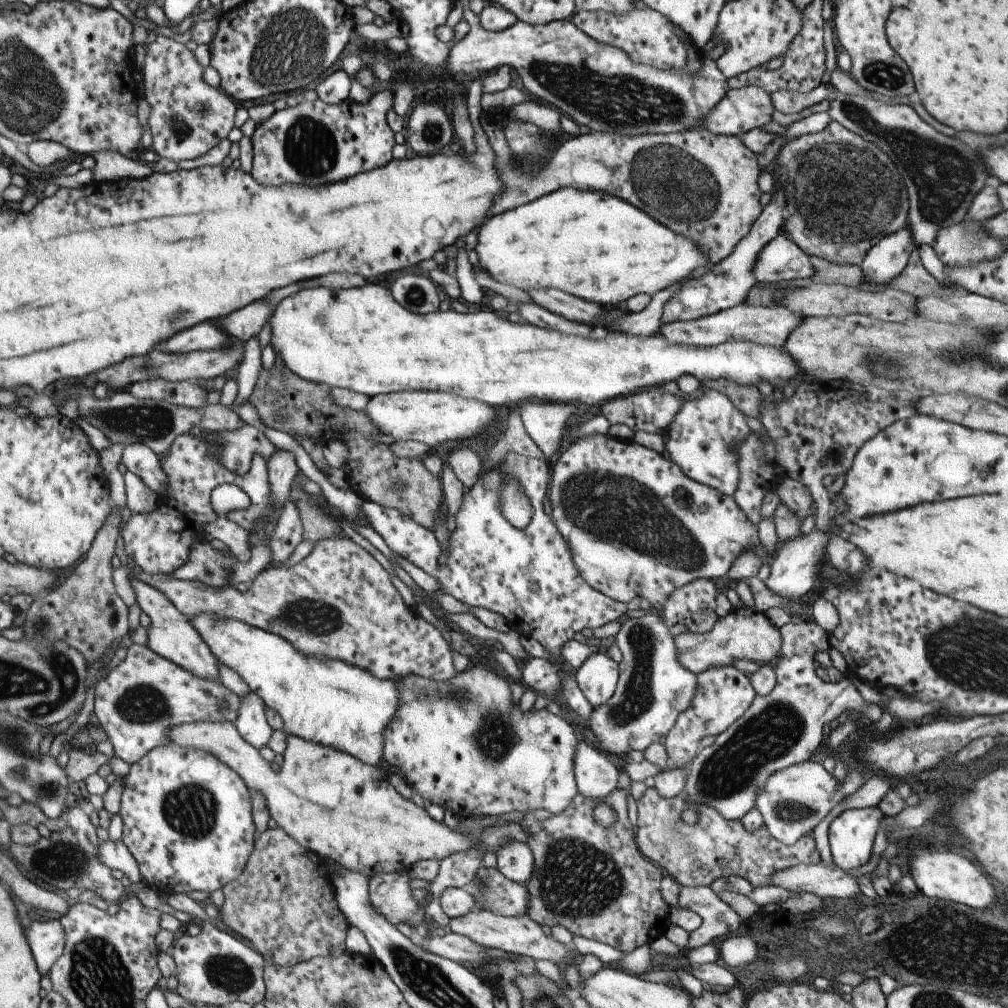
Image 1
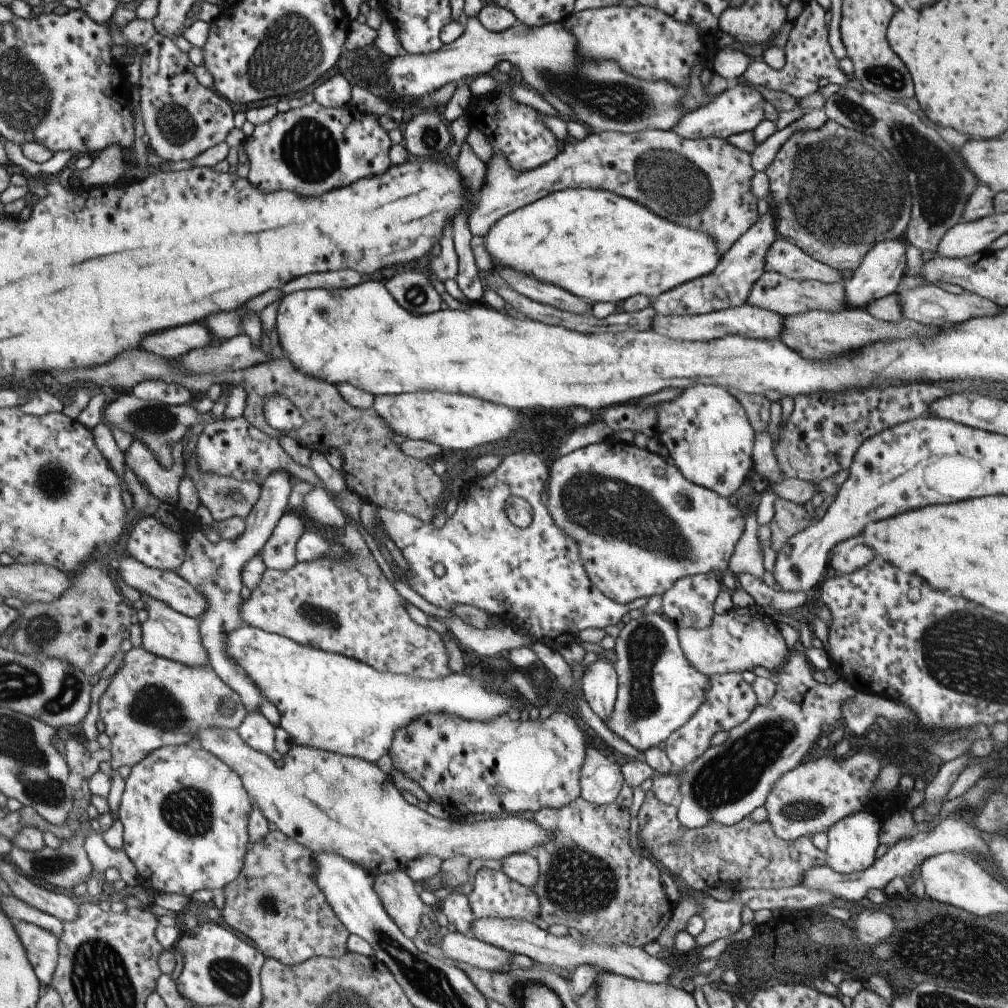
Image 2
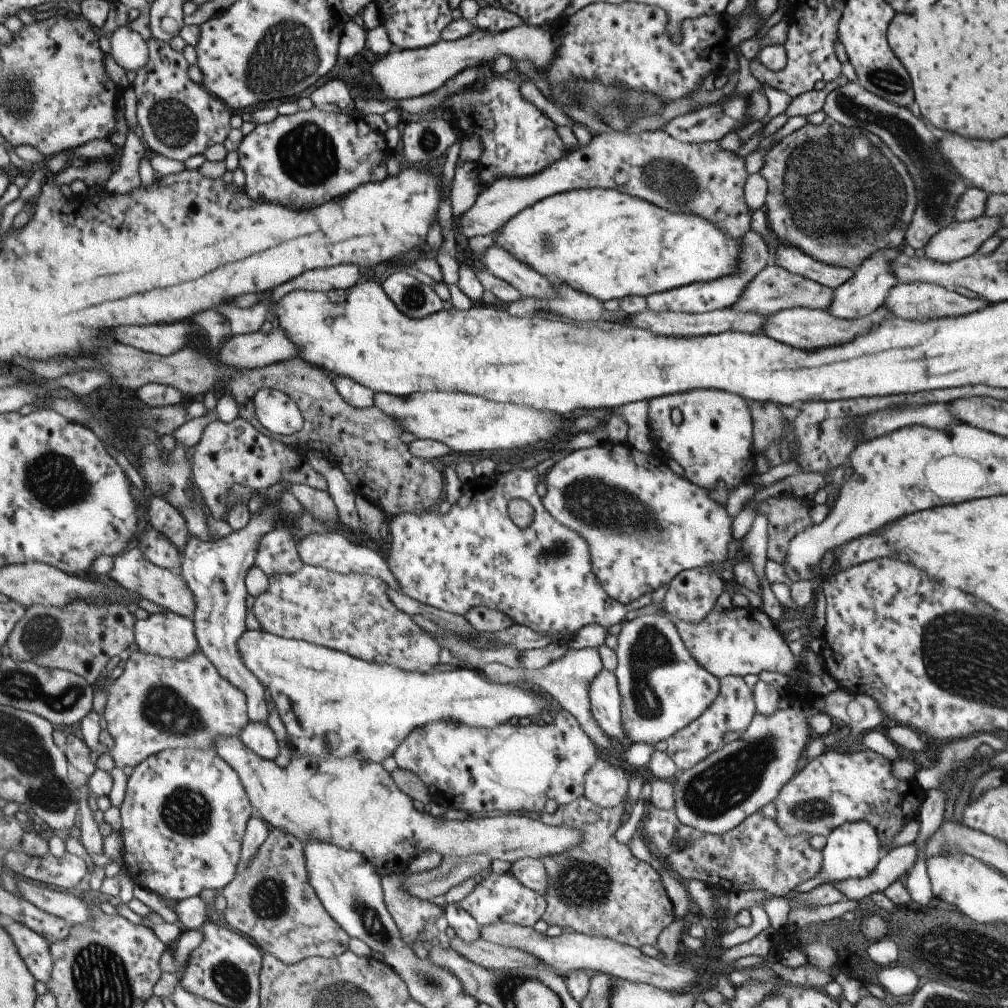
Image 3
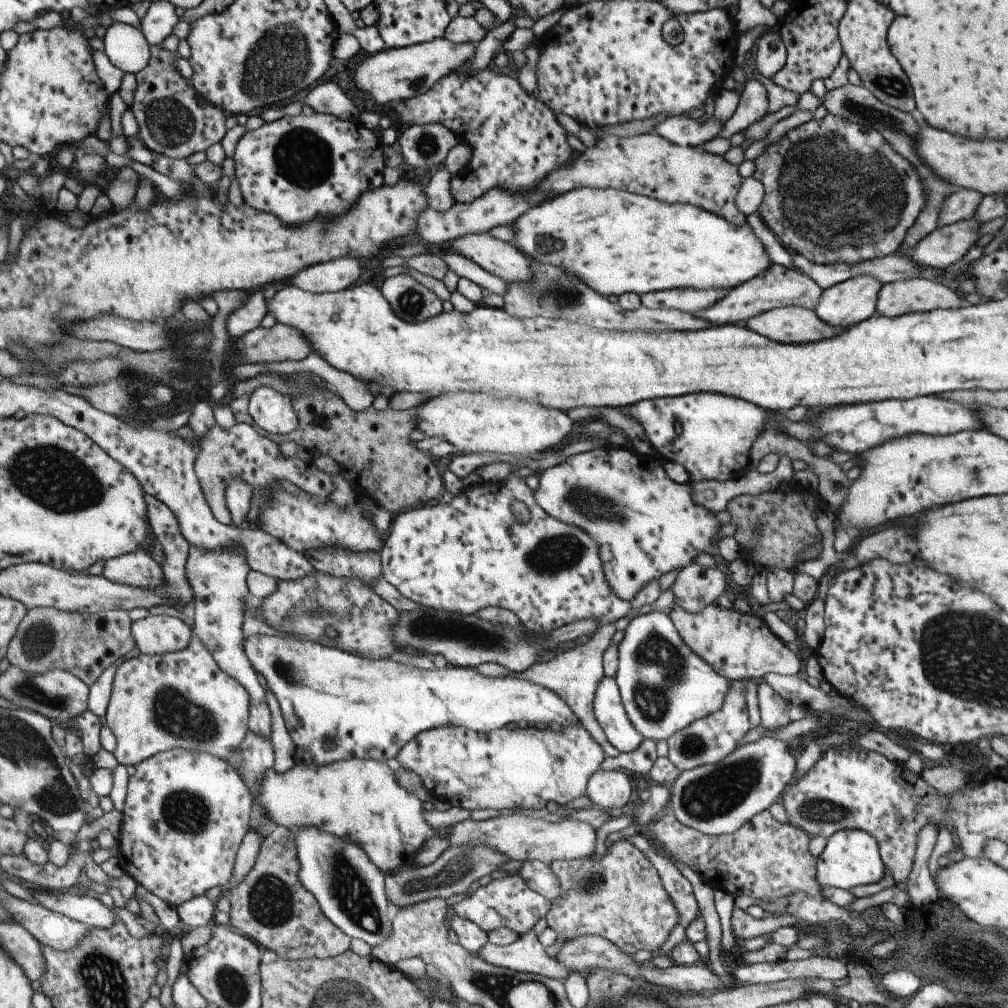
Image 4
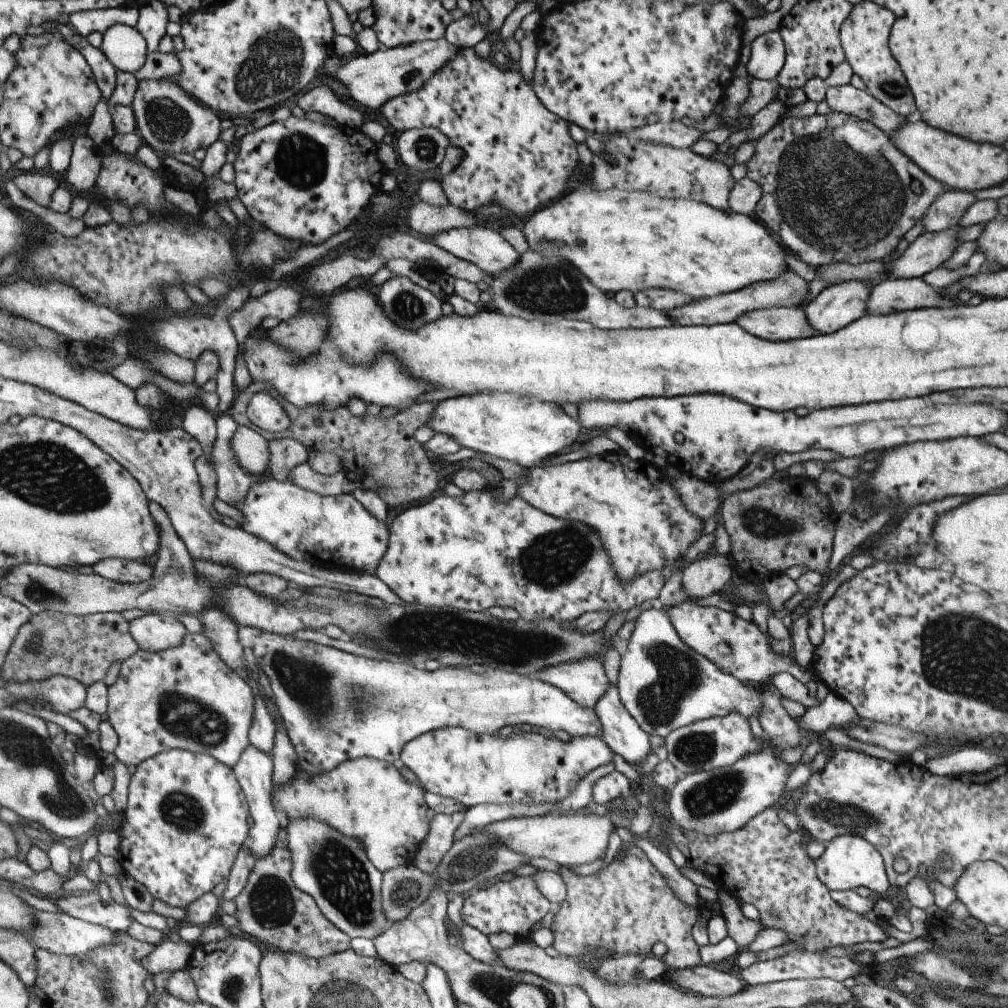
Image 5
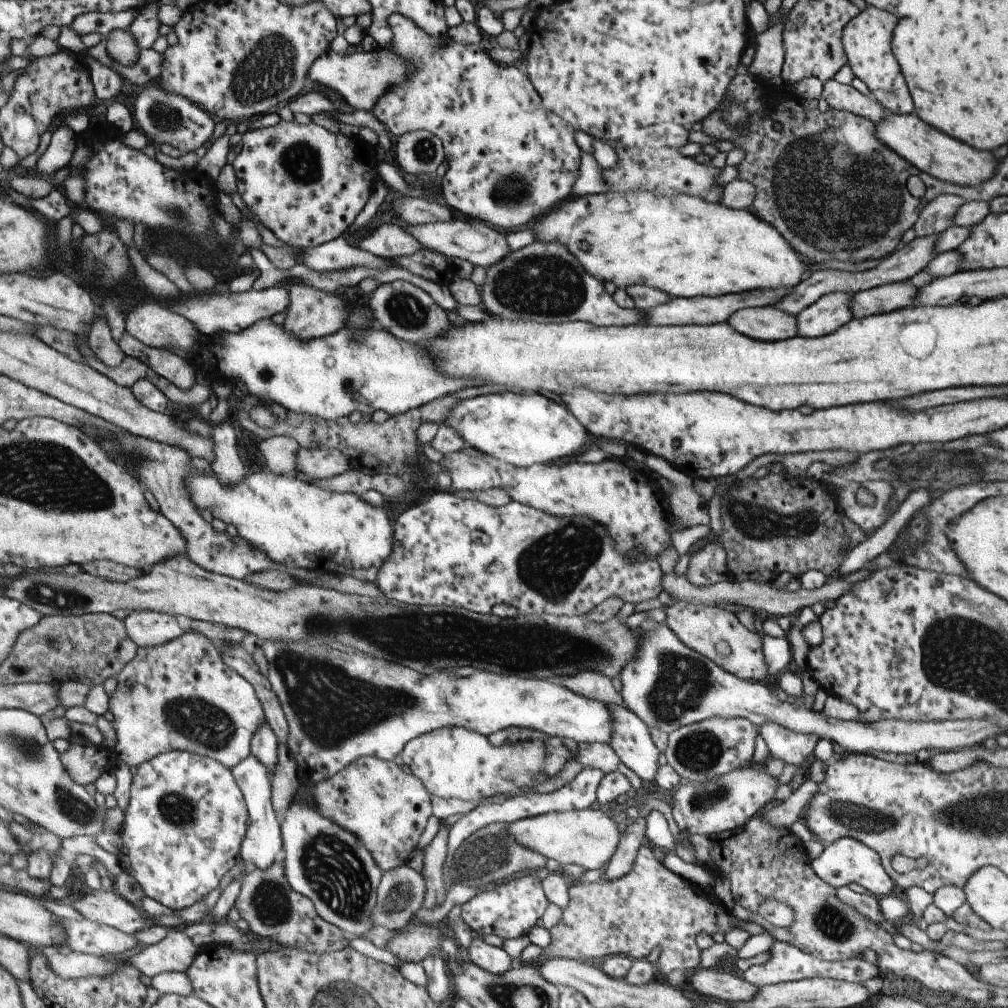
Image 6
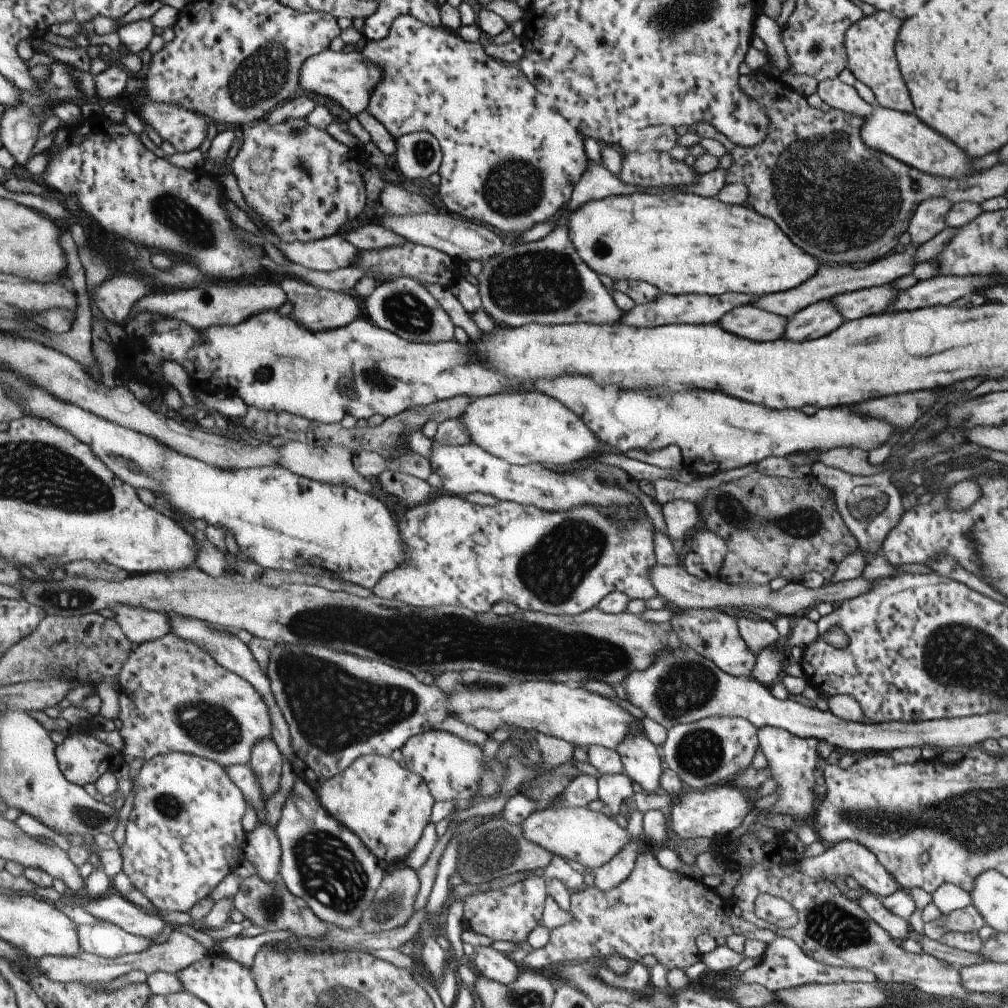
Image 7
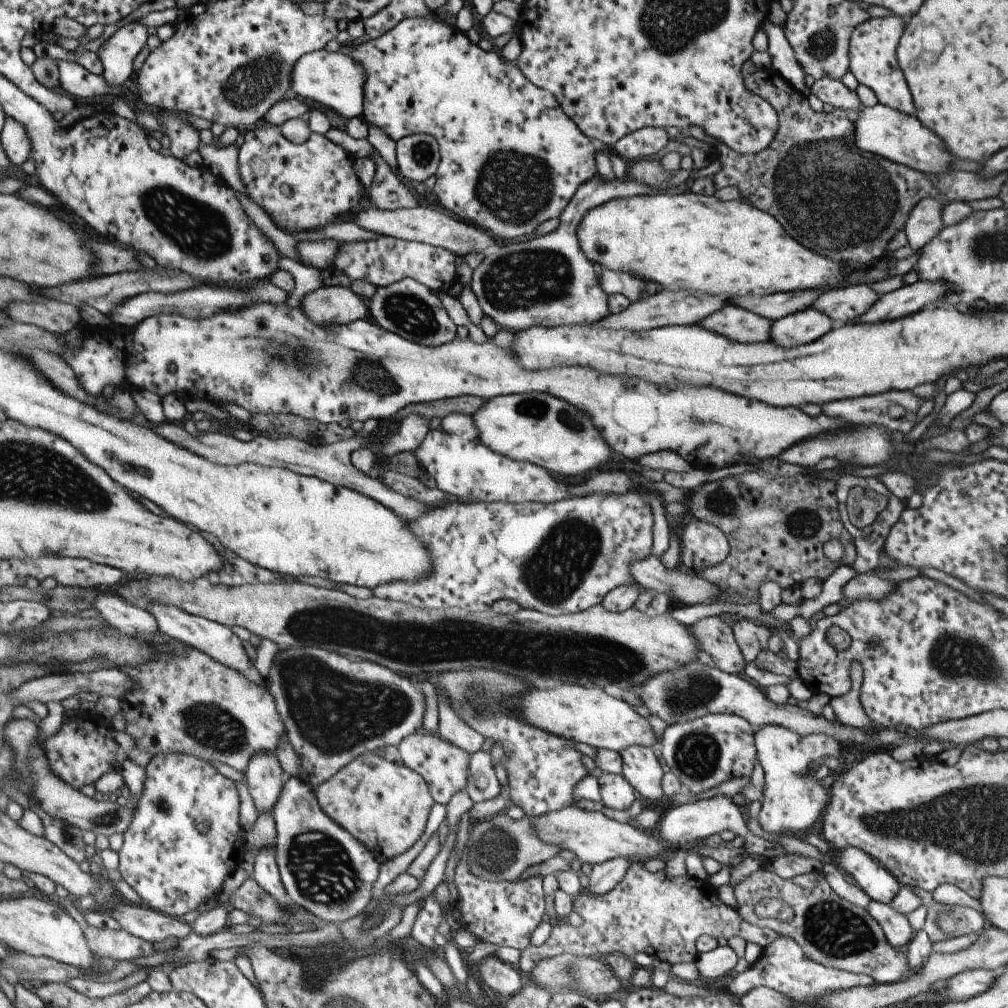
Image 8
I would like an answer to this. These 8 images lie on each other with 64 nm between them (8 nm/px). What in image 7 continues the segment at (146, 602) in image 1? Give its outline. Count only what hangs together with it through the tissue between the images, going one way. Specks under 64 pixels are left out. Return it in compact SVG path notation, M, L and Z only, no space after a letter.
M119 606L111 610L116 612L114 619L119 622L122 632L135 646L164 638L171 633L166 613L131 606Z

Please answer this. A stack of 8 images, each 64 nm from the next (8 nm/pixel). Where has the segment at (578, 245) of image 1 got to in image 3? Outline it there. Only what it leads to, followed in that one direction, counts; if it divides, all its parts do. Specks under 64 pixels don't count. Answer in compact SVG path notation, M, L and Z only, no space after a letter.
M599 187L592 188L592 190L578 189L572 190L572 192L564 192L564 194L556 194L556 196L550 196L550 198L544 198L544 200L540 200L534 206L522 210L520 214L516 214L514 218L510 218L505 226L498 230L498 236L496 236L494 244L500 246L500 248L504 246L504 250L510 252L510 254L514 254L516 260L520 260L525 266L530 266L530 268L536 270L538 274L542 274L548 280L552 282L564 282L570 288L574 288L578 292L584 292L584 294L590 294L590 296L594 296L594 298L598 298L602 302L612 299L620 300L635 295L648 297L650 294L670 291L674 288L698 282L712 282L716 278L734 274L736 272L736 266L738 266L738 252L740 252L740 240L742 240L742 236L740 238L728 238L728 234L724 234L723 228L716 226L716 222L712 222L708 218L700 218L700 214L692 214L691 211L686 212L690 212L688 218L682 216L682 214L670 214L666 210L656 208L654 204L648 204L642 198L636 198L636 196L630 196L630 194L625 194L618 190L602 190Z

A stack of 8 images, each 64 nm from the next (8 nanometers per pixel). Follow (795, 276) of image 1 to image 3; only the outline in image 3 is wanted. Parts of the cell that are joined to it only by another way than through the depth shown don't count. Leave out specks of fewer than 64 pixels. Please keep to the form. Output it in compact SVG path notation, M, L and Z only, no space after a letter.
M779 241L771 262L776 266L782 266L784 270L788 270L792 274L804 276L820 286L828 286L832 289L839 288L854 276L854 270L850 270L850 268L831 266L816 261L802 250Z

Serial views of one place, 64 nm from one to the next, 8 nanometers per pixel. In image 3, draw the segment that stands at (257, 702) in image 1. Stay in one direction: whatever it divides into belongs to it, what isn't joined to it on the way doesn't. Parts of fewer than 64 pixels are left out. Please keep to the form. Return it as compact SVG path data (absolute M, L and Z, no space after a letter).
M248 722L240 732L239 740L258 758L272 762L278 756L278 742L274 732L264 722Z

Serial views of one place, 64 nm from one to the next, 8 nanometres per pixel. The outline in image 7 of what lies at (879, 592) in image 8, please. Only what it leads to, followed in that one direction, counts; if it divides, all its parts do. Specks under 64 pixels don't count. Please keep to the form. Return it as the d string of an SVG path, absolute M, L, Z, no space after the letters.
M680 564L673 567L656 565L651 572L651 583L654 588L667 601L669 606L684 609L720 609L722 606L754 606L754 608L771 608L778 616L785 615L793 618L799 612L816 608L822 602L838 602L860 596L867 593L873 587L873 582L865 579L850 579L842 582L827 581L820 588L809 589L801 583L788 583L782 589L774 591L770 589L769 583L765 585L752 584L749 582L730 584L722 579L698 580L692 576Z

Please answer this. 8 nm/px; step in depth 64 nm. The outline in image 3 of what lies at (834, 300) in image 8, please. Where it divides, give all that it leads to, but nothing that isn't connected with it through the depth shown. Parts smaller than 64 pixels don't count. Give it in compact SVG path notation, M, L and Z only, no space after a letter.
M910 282L909 284L896 284L888 292L882 306L888 308L888 312L898 319L918 320L920 318L920 322L928 322L928 320L938 320L938 318L946 318L946 316L958 318L958 316L970 314L974 310L984 310L988 306L988 302L980 300L980 298L966 298L966 296L956 294L955 291L949 288L933 283Z

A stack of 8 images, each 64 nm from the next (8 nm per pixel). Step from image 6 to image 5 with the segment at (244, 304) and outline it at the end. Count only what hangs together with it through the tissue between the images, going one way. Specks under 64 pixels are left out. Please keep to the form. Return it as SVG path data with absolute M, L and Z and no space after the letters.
M280 286L262 298L248 300L238 312L232 314L230 326L236 334L236 341L239 344L239 355L235 365L233 380L238 392L246 390L250 386L251 377L244 362L242 352L244 341L254 326L260 326L262 318L274 316L278 320L290 320L292 316L302 312L302 294L290 286Z

